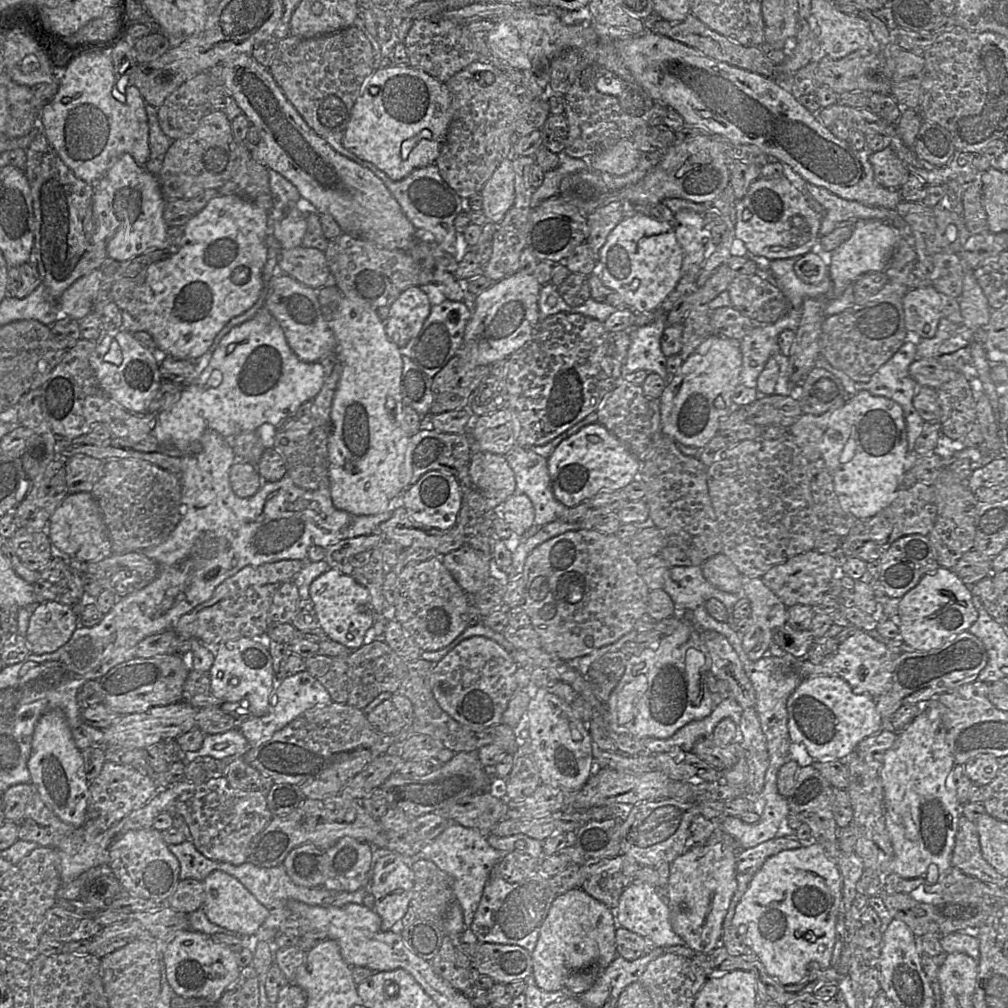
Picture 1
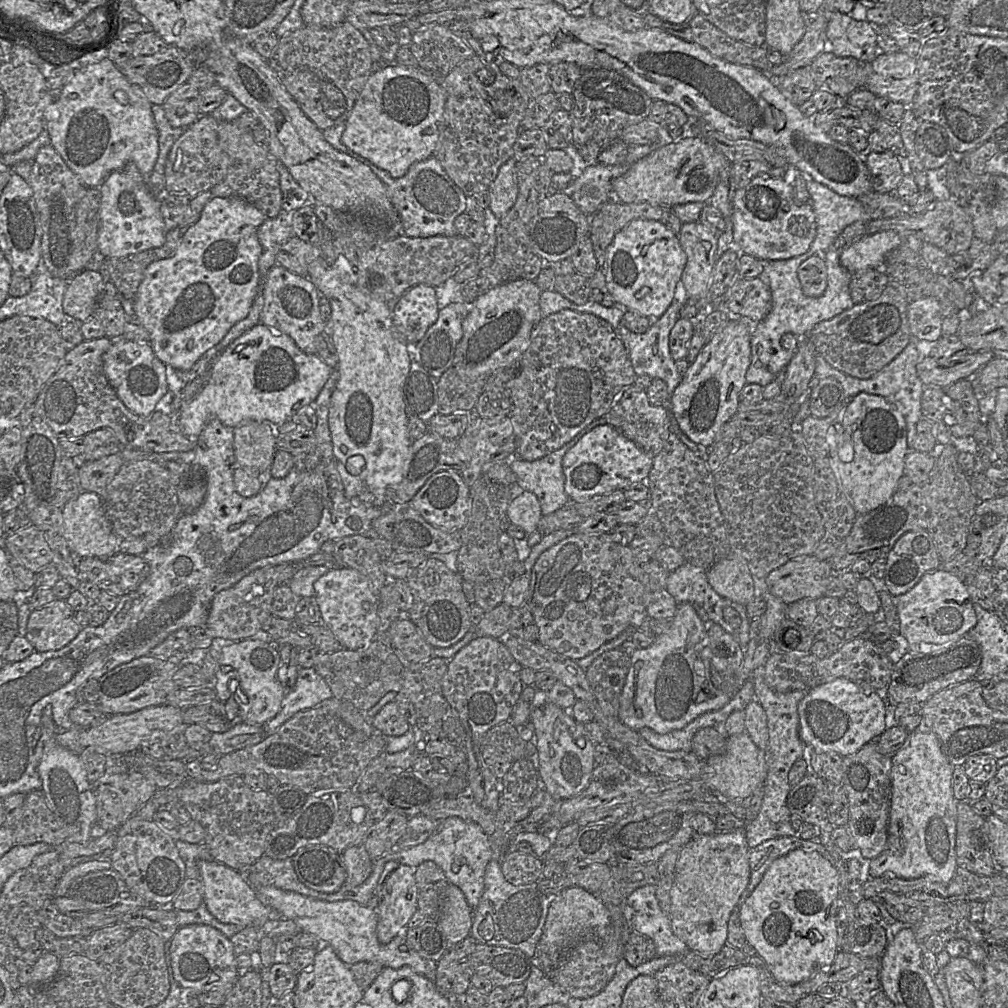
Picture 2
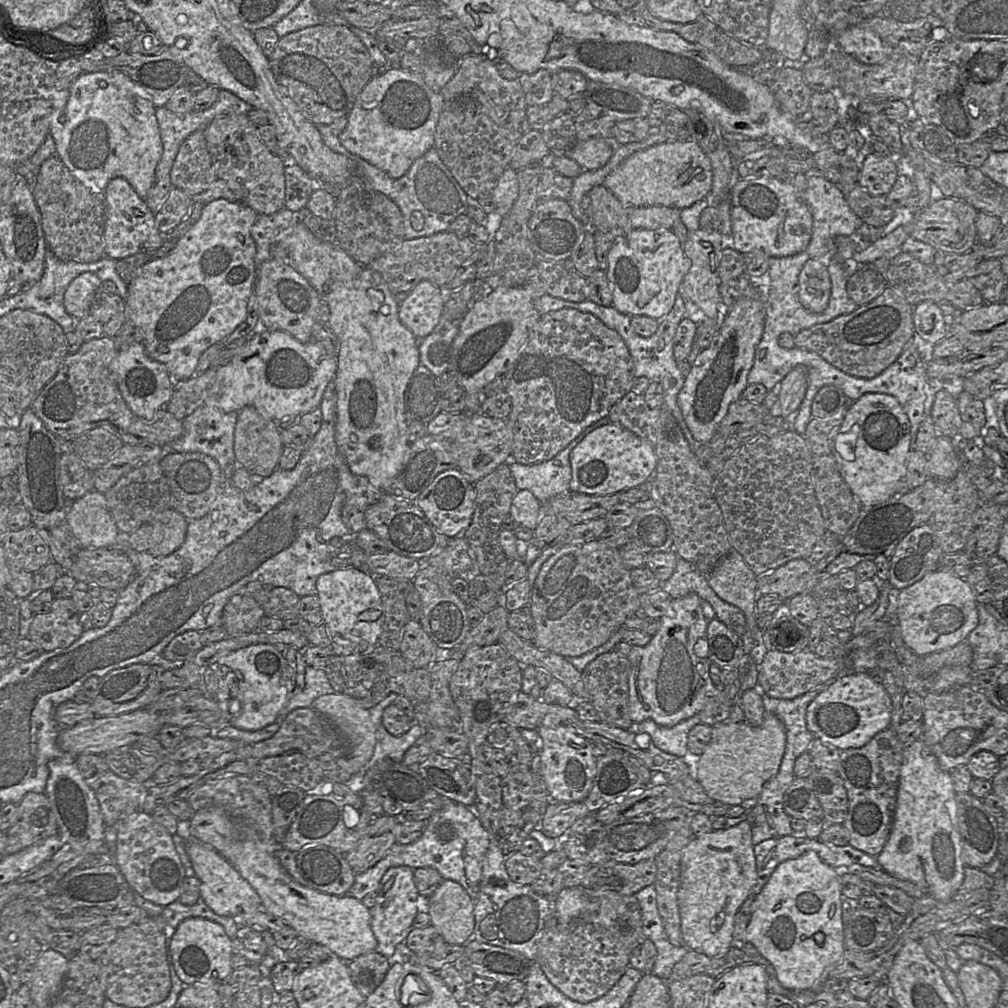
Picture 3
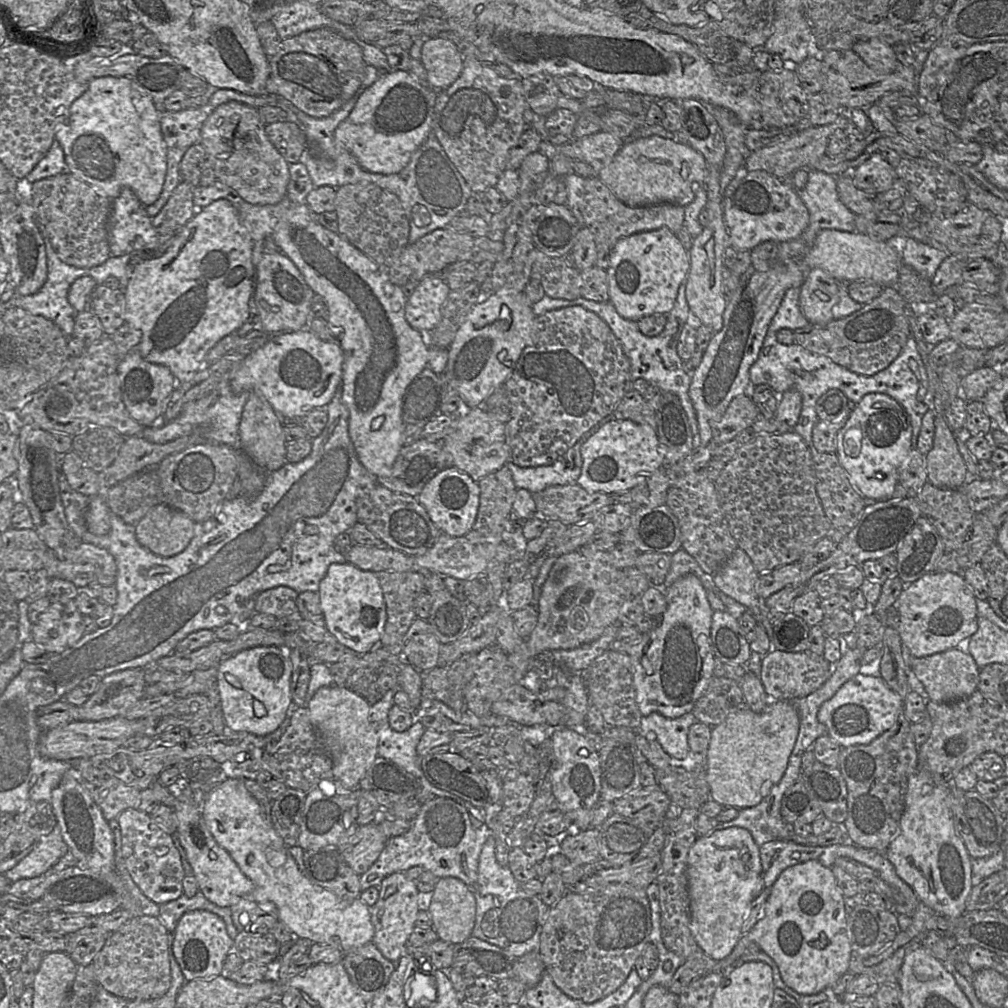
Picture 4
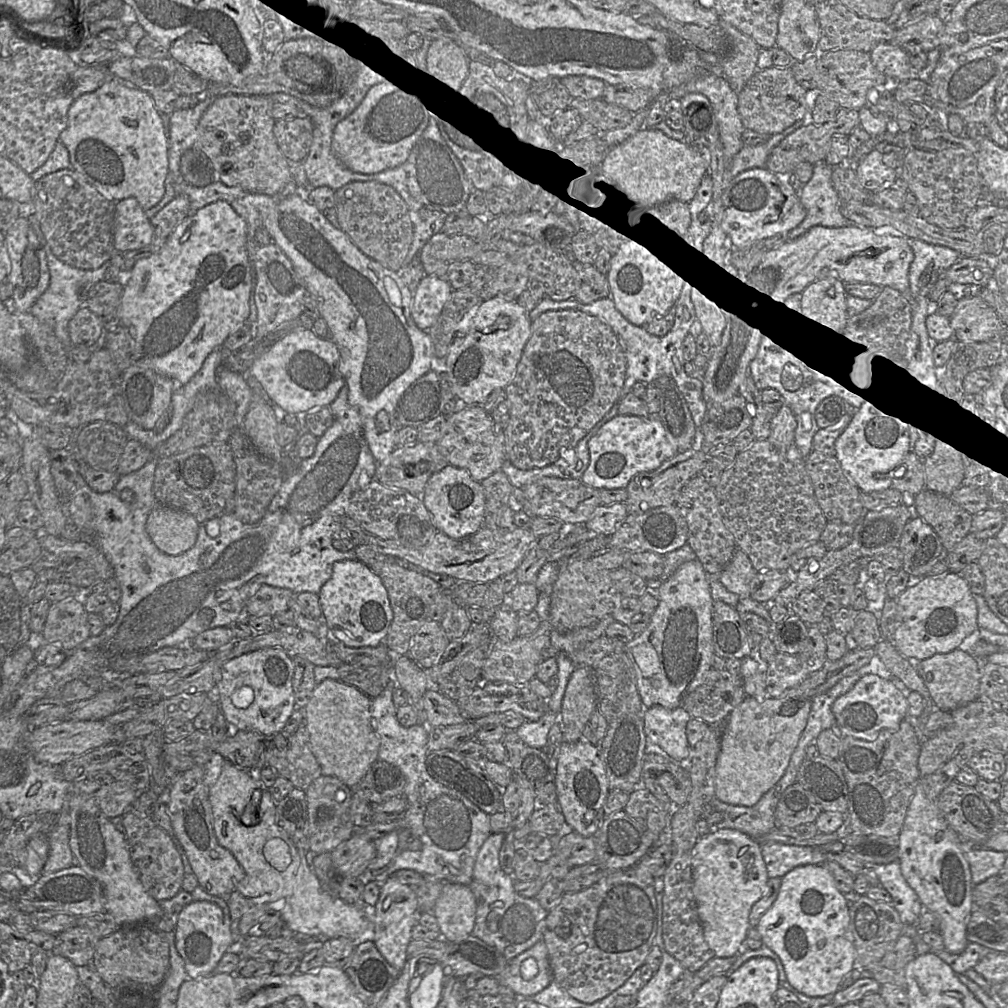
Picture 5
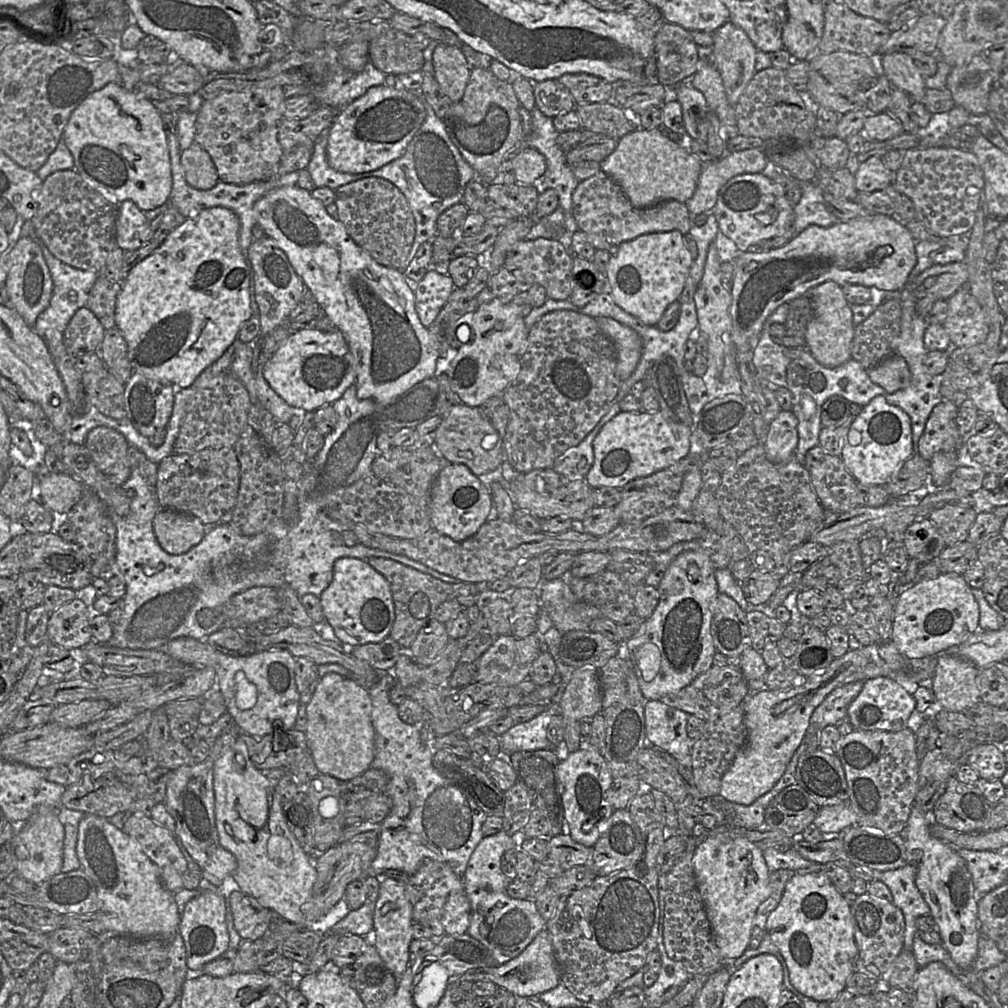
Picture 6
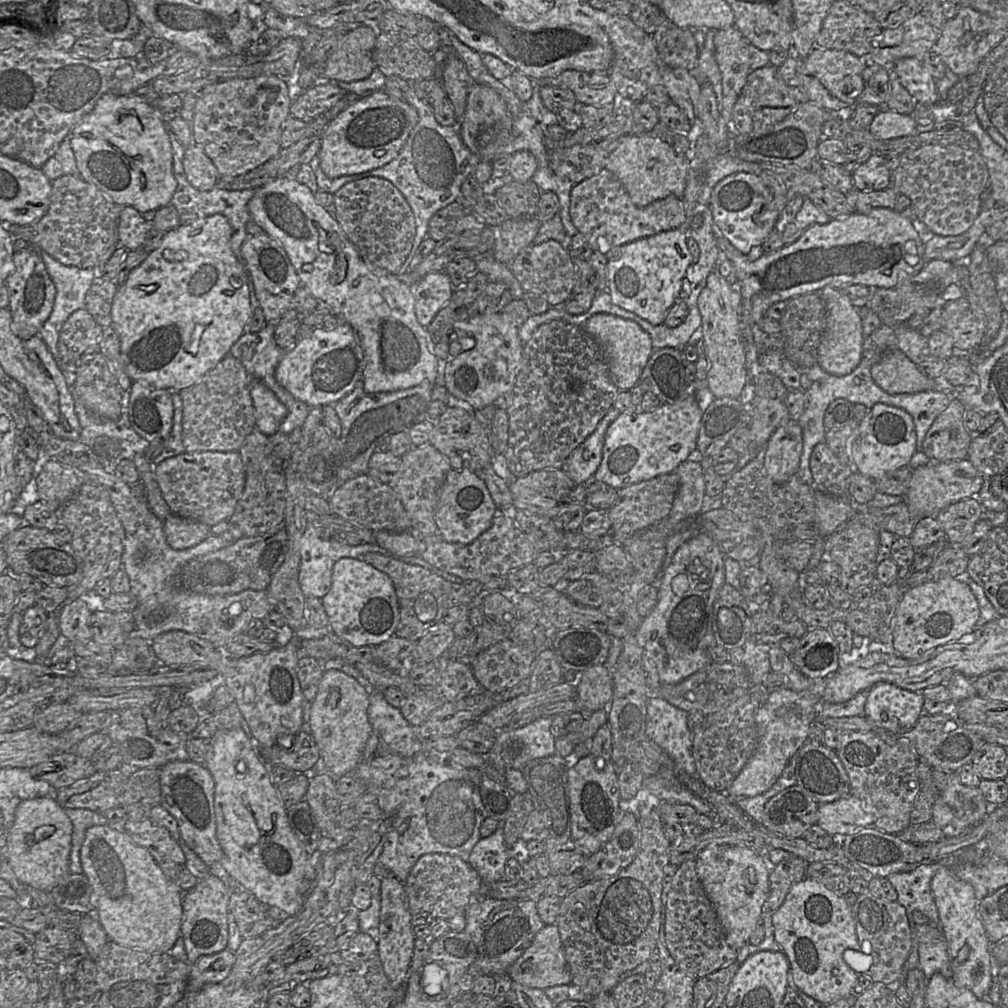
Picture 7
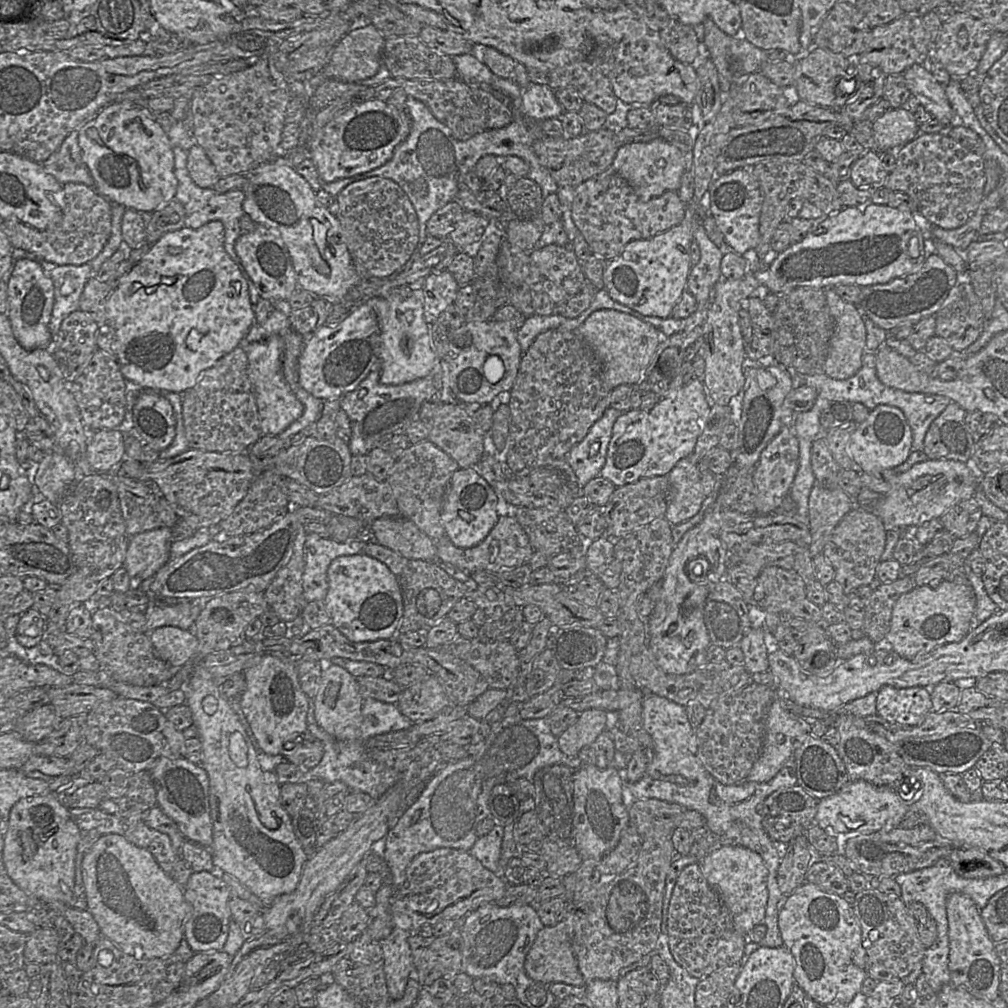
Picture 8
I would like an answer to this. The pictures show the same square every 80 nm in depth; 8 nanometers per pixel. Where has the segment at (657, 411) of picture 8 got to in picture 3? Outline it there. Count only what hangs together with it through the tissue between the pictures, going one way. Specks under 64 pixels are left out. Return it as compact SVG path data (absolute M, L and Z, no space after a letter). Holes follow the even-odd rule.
M608 423L587 434L571 451L572 478L569 490L589 495L611 495L638 487L654 473L657 455L654 447L632 431Z

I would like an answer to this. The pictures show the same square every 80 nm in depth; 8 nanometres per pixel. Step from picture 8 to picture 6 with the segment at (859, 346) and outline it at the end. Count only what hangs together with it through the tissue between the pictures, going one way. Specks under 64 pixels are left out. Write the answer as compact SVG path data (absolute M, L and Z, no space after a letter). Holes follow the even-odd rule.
M826 281L807 293L813 305L813 317L807 325L805 340L806 348L823 366L835 368L851 357L851 344L855 325L850 303L846 300L842 287L836 282Z

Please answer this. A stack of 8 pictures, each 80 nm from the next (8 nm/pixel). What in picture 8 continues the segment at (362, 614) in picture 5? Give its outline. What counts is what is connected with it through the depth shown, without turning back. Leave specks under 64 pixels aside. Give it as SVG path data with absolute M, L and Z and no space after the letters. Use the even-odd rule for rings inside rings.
M364 553L335 558L327 571L328 591L323 599L332 624L352 642L395 639L403 614L396 576L379 560Z

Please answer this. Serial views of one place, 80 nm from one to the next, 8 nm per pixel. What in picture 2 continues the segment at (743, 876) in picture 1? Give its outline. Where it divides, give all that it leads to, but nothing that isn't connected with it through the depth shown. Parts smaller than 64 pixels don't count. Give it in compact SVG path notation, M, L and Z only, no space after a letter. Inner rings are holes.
M777 837L764 841L760 845L749 849L748 859L751 868L750 881L747 888L740 896L734 910L738 905L743 905L774 860L792 850L798 849L817 851L831 862L831 854L818 839L803 840L795 837Z

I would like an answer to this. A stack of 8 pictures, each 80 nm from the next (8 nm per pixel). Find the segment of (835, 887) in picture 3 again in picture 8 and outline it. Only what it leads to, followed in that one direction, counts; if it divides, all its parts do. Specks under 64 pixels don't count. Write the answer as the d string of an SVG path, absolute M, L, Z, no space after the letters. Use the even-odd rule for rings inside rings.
M804 882L788 895L778 914L778 927L784 946L795 959L795 984L820 1005L850 1003L868 976L864 969L867 953L853 907L843 897Z

